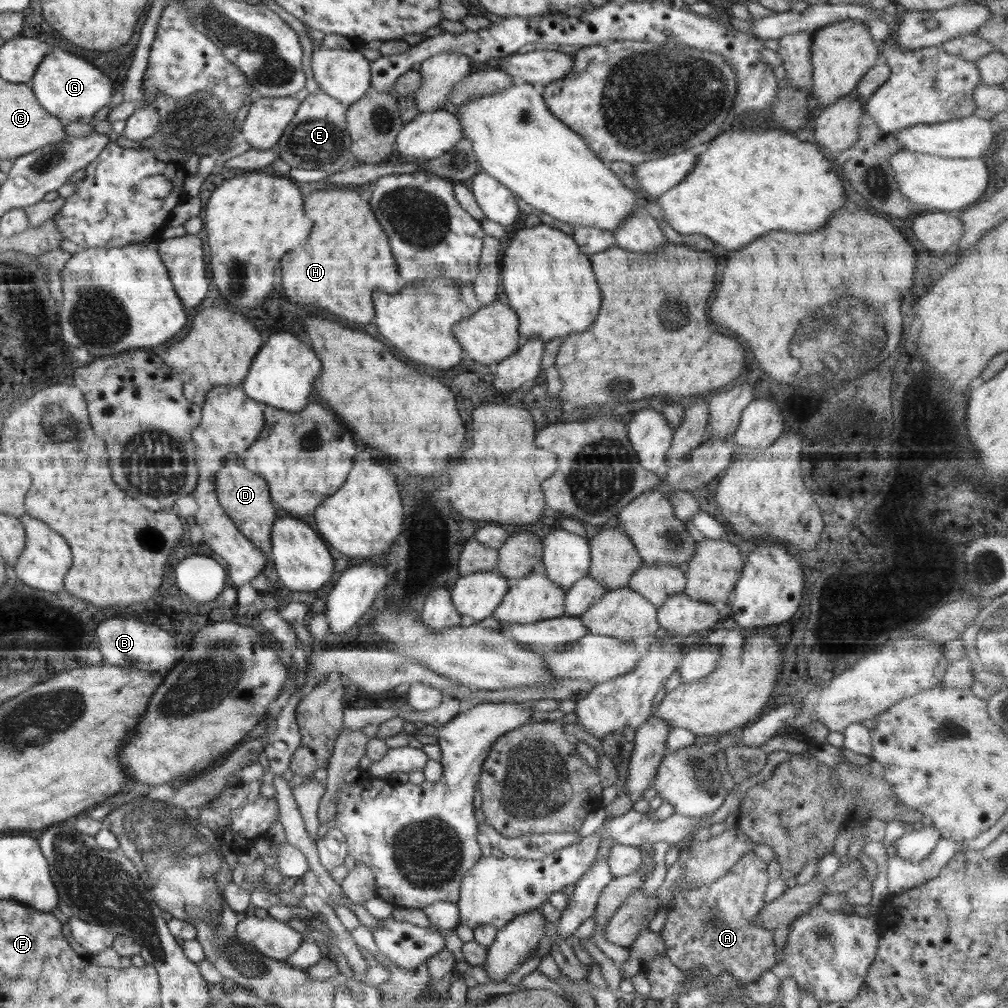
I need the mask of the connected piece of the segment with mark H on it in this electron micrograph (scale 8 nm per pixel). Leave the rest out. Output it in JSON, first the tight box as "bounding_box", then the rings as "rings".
{"bounding_box":[282,190,405,324],"rings":[[[320,190],[306,200],[306,216],[314,220],[308,240],[282,258],[282,286],[290,304],[326,308],[354,324],[368,324],[374,318],[372,294],[376,290],[396,294],[405,288],[398,276],[388,236],[368,206],[350,190]]]}

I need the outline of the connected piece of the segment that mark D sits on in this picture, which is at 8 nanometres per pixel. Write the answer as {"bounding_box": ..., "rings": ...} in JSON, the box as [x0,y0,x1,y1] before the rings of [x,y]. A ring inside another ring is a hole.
{"bounding_box":[214,454,280,560],"rings":[[[228,454],[226,464],[222,470],[214,474],[216,483],[216,494],[218,503],[224,512],[234,521],[236,528],[244,534],[258,550],[266,553],[268,560],[271,560],[271,530],[274,522],[280,515],[279,510],[273,504],[270,494],[268,494],[268,484],[260,476],[250,472],[243,465],[242,456]]]}

